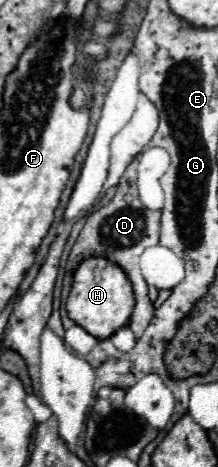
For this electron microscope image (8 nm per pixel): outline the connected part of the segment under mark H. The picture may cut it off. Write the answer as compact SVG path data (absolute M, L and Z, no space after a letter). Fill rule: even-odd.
M90 256L82 260L82 264L74 270L72 290L66 302L68 316L80 324L86 332L96 336L98 340L110 338L120 326L124 326L134 310L134 292L128 276L120 266L102 256Z

